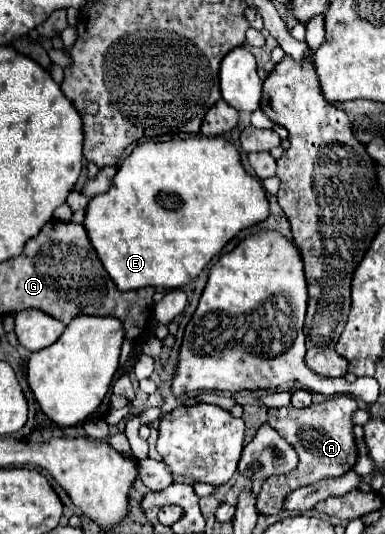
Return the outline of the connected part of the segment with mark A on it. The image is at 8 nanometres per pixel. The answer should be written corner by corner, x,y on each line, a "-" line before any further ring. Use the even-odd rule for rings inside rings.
338,396
334,400
328,400
324,404
312,404
308,408
270,408
268,410
268,424
298,452
298,466
280,476
270,476
258,494
258,512
260,514
280,514
280,504
284,496
300,486
314,484
324,478
336,478
344,472
352,470
356,464
356,442
352,434
352,412
358,410
356,402
350,396

